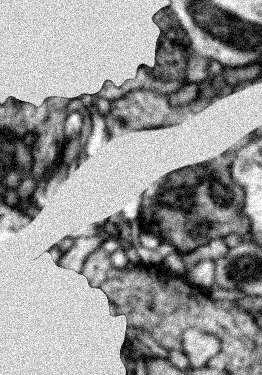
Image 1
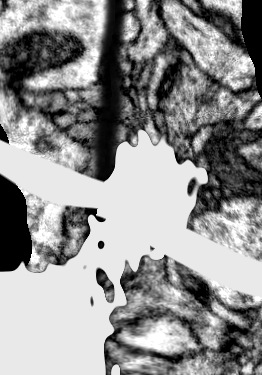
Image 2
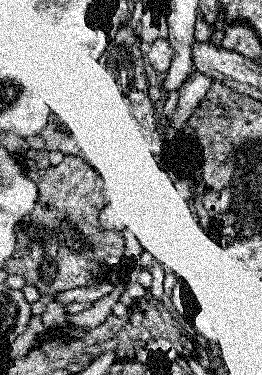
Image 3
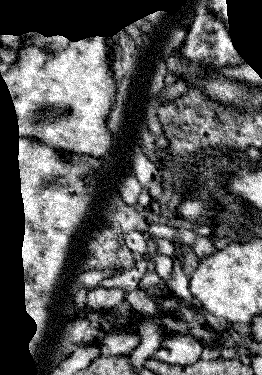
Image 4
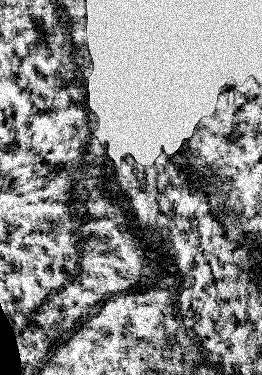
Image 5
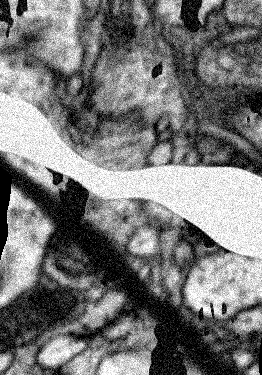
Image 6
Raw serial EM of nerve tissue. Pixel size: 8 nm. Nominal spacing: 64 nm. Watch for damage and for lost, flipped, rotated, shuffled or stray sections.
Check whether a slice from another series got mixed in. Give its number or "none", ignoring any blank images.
5

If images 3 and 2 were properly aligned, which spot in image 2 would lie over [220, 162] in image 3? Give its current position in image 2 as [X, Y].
[181, 135]

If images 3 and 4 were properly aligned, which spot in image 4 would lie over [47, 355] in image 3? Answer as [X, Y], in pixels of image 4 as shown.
[75, 328]

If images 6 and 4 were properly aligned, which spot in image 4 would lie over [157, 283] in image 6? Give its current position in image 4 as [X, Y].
[158, 280]

